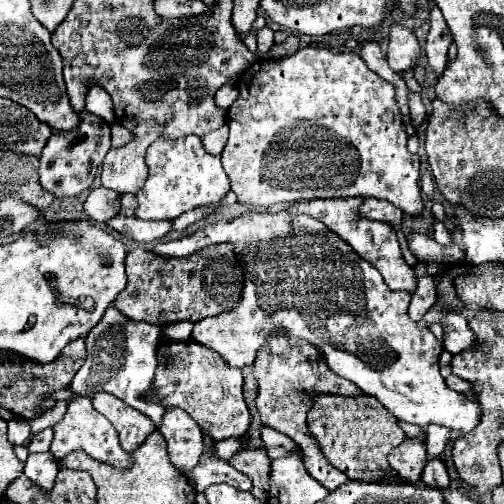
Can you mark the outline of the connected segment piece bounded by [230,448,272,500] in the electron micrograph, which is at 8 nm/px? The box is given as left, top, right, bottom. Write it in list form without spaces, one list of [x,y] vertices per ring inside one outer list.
[[[246,448],[240,454],[236,454],[234,460],[230,460],[230,464],[240,470],[242,474],[246,474],[252,482],[252,494],[260,500],[268,498],[268,490],[270,490],[270,464],[272,460],[268,458],[264,448]]]

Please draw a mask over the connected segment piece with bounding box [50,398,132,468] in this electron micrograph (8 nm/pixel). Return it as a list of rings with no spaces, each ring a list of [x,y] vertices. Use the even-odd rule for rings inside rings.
[[[74,398],[74,400],[70,400],[64,420],[54,424],[52,430],[54,430],[54,440],[52,440],[50,450],[58,460],[66,458],[66,454],[70,454],[70,452],[84,450],[92,458],[96,458],[100,462],[108,462],[108,464],[112,464],[116,468],[128,468],[130,462],[132,462],[130,454],[120,448],[118,434],[116,434],[114,426],[108,422],[106,416],[102,416],[98,410],[94,410],[90,398]]]

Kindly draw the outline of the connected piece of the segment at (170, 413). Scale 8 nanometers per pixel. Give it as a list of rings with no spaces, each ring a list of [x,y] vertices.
[[[166,410],[160,432],[168,442],[170,462],[178,472],[188,474],[206,452],[200,426],[180,410]]]

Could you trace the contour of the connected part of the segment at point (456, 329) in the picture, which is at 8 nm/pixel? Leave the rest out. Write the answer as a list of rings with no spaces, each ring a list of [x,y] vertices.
[[[446,314],[444,318],[444,350],[450,354],[460,354],[462,350],[474,348],[476,336],[472,328],[468,326],[466,318],[460,318],[460,314]]]

